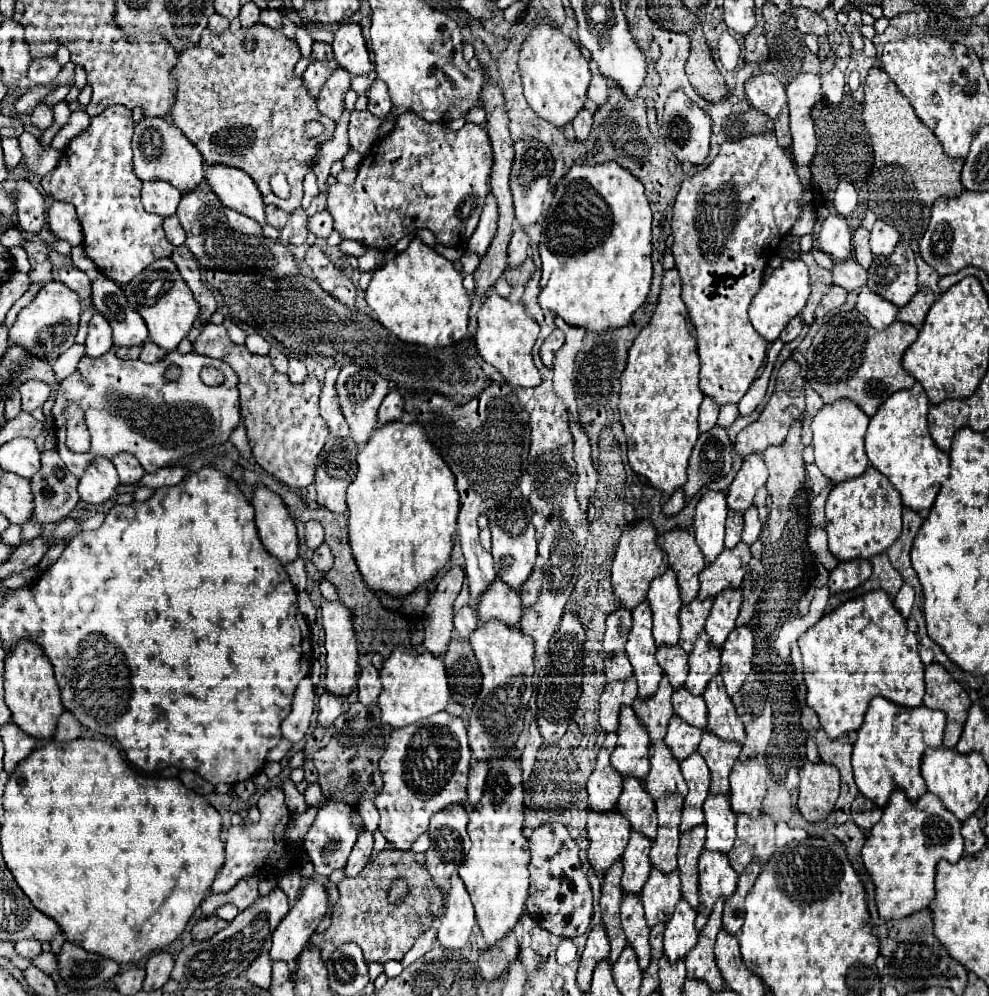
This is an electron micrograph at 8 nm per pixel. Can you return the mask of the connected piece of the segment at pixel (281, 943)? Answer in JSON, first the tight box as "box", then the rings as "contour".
{"box":[270,881,328,961],"contour":[[[308,881],[298,901],[272,935],[270,957],[276,961],[294,961],[312,933],[328,913],[328,893],[324,881]]]}

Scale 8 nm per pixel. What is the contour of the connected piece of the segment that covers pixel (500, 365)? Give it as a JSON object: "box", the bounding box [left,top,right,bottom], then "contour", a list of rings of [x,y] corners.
{"box":[476,295,542,387],"contour":[[[490,295],[478,311],[476,347],[484,361],[498,369],[504,381],[512,387],[538,387],[542,383],[540,371],[532,361],[532,345],[538,337],[538,323],[526,313],[524,303],[512,303],[500,295]]]}

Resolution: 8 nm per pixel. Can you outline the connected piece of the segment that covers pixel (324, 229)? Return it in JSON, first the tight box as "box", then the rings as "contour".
{"box":[308,211,332,239],"contour":[[[320,211],[308,219],[308,229],[316,237],[326,239],[332,233],[332,215],[328,211]]]}

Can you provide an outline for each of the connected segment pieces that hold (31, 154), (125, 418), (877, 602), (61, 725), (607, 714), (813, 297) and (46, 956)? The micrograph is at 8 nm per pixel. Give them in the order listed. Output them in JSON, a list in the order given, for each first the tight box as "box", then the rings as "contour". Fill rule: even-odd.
[{"box":[18,131,62,177],"contour":[[[24,131],[18,139],[20,139],[22,153],[24,153],[26,169],[28,169],[30,175],[34,175],[34,177],[44,177],[46,173],[50,173],[50,171],[58,165],[62,153],[56,151],[54,147],[44,149],[42,143],[40,143],[32,133],[28,133],[28,131]]]},{"box":[52,351,238,477],"contour":[[[108,351],[102,357],[84,355],[78,363],[78,369],[62,381],[58,391],[52,415],[56,423],[56,441],[58,453],[66,467],[82,477],[84,469],[92,465],[96,457],[112,459],[116,453],[132,453],[140,461],[140,465],[154,473],[160,467],[180,465],[184,459],[216,445],[216,435],[212,435],[212,401],[214,401],[214,425],[216,425],[216,393],[238,393],[238,375],[226,361],[204,357],[198,353],[180,355],[172,351],[166,359],[150,365],[144,361],[126,361],[116,355],[116,351]],[[170,365],[180,369],[178,379],[166,379],[166,371]],[[204,365],[212,365],[224,371],[226,381],[220,387],[208,387],[200,379],[200,369]],[[66,401],[80,403],[86,425],[92,437],[92,447],[88,453],[72,453],[66,447],[66,421],[62,415],[62,405]]]},{"box":[798,589,925,739],"contour":[[[882,589],[870,591],[868,595],[842,603],[838,609],[824,615],[818,621],[818,625],[810,627],[798,639],[798,643],[804,659],[806,701],[808,701],[808,707],[816,711],[828,739],[838,739],[850,731],[858,731],[864,721],[868,703],[876,695],[886,697],[888,701],[902,707],[922,705],[922,697],[925,695],[925,665],[922,665],[918,657],[918,639],[914,633],[908,631],[906,619],[898,613],[888,593],[882,593]]]},{"box":[54,711,82,741],"contour":[[[64,711],[58,721],[58,729],[56,729],[54,739],[56,741],[72,741],[72,739],[78,739],[80,735],[82,735],[82,725],[74,719],[74,715]]]},{"box":[600,677,636,733],"contour":[[[634,677],[630,681],[620,683],[608,683],[604,693],[600,695],[600,725],[606,733],[612,733],[618,729],[618,713],[622,705],[632,705],[636,699],[636,685]]]},{"box":[802,253,832,325],"contour":[[[802,253],[802,261],[808,265],[810,269],[810,285],[812,285],[812,293],[808,297],[808,303],[802,311],[802,319],[806,325],[812,325],[814,323],[814,311],[818,307],[818,303],[822,301],[822,297],[828,293],[828,289],[832,287],[832,273],[824,267],[820,267],[812,253]]]},{"box":[34,951,58,975],"contour":[[[52,951],[40,953],[40,955],[34,959],[34,965],[36,965],[38,969],[42,969],[44,973],[48,973],[48,975],[52,975],[52,973],[58,971],[58,967],[56,967],[56,957],[54,957]]]}]

